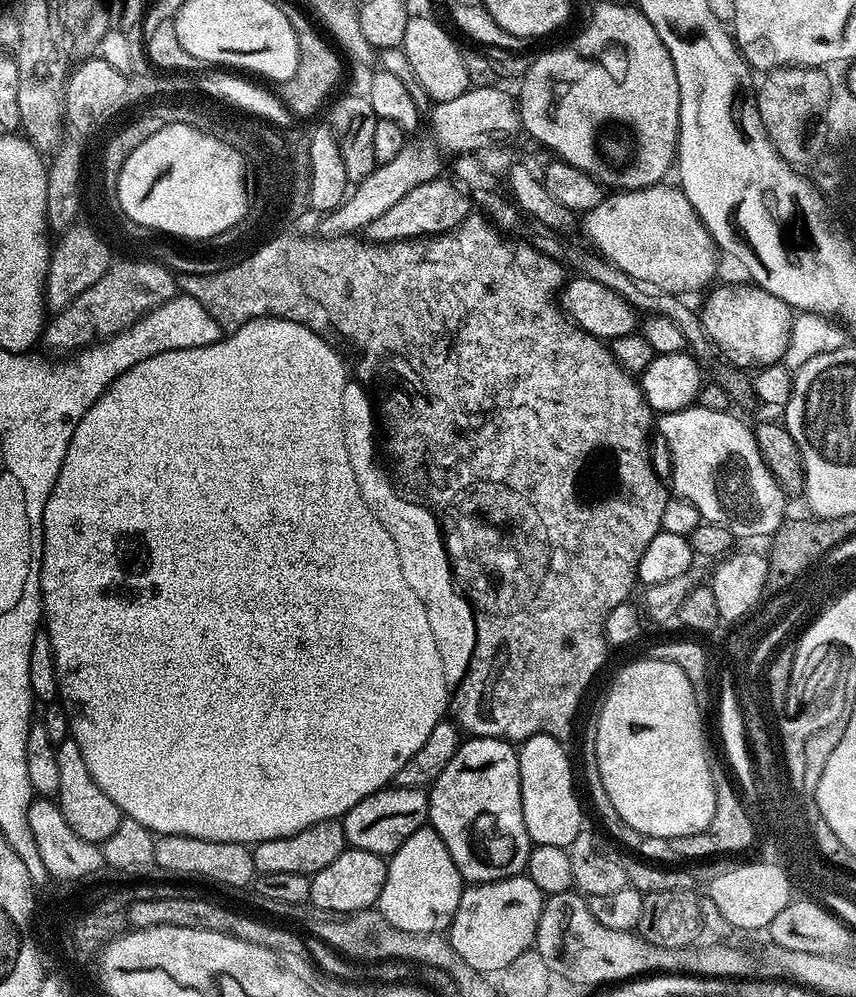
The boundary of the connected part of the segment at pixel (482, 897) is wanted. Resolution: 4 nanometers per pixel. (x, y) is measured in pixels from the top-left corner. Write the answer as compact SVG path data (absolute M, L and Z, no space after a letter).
M527 874L485 884L468 884L458 902L458 910L452 923L446 929L446 939L458 954L458 958L466 962L466 966L481 974L499 974L506 966L510 966L510 962L514 962L514 958L518 958L518 954L535 945L538 918L544 909L545 899L546 894L538 890L538 886L534 886L534 882Z

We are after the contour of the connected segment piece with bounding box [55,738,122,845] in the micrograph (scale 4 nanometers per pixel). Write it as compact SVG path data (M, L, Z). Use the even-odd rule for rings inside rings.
M74 739L63 740L56 747L59 769L59 785L55 792L66 822L70 822L70 830L78 834L78 838L86 838L86 842L103 845L114 830L118 830L122 813L106 794L102 794L102 786L94 782L90 770L86 770L86 758L82 758L82 750L78 750L78 742Z

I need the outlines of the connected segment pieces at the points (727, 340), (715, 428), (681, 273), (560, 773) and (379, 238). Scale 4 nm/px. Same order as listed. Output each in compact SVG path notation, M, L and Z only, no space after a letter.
M720 282L708 294L704 300L704 309L700 308L698 313L705 333L721 357L724 355L730 363L749 370L765 368L767 364L779 364L783 361L794 312L786 302L782 302L782 298L774 298L774 294L751 282Z
M693 406L677 412L666 412L659 417L658 432L660 428L660 436L668 443L668 456L672 459L670 488L677 497L689 500L694 505L701 521L725 527L736 538L768 538L773 532L778 531L786 519L786 497L758 450L755 431L751 427L747 428L738 417L732 415L731 411L719 412Z
M661 182L633 192L617 191L605 195L598 206L594 206L594 210L586 213L583 220L584 228L592 239L591 247L605 260L624 270L630 278L647 284L649 289L661 293L687 294L686 292L696 292L699 288L707 289L717 275L718 249L712 242L712 235L678 186L672 185L671 188L668 182Z
M538 734L519 745L520 789L522 790L522 818L526 818L526 830L533 845L558 846L571 848L574 838L585 827L584 812L580 809L580 800L576 797L576 784L572 781L572 760L563 743L546 734Z
M435 178L422 185L417 185L414 190L410 190L404 198L382 214L380 218L375 218L363 230L363 235L372 242L412 242L417 238L437 238L459 228L461 222L467 220L473 211L474 205L467 195L451 179L442 180Z

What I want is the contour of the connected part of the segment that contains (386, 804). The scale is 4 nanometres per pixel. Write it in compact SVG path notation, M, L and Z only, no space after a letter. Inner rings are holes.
M389 786L362 798L358 806L342 817L348 844L358 850L370 850L385 858L410 838L417 830L428 824L428 793L423 788L398 788Z

